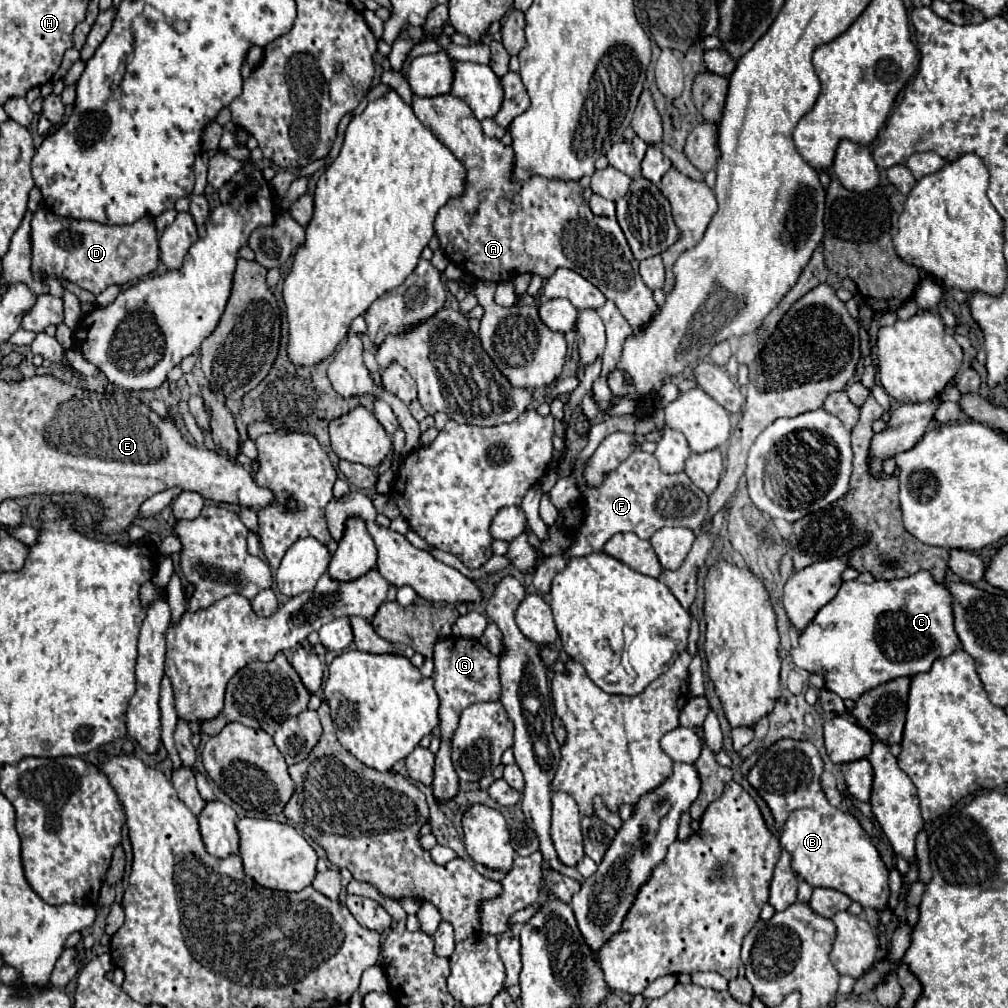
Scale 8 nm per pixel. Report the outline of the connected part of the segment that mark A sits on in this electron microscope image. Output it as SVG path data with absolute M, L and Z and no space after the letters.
M441 94L433 98L413 96L415 116L447 146L467 168L467 190L463 198L449 200L435 218L435 232L441 242L445 256L467 276L483 282L509 282L517 274L537 274L547 280L557 268L569 268L587 278L597 286L607 300L613 300L625 320L639 330L655 312L657 304L651 296L651 290L639 274L639 262L633 258L631 248L625 240L625 234L619 224L609 224L609 228L597 228L595 214L591 212L587 200L583 198L583 188L575 180L563 178L543 178L531 176L525 182L513 180L515 154L511 146L505 146L497 138L483 134L481 122L473 116L471 108L453 94Z

